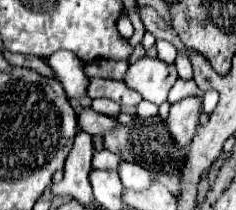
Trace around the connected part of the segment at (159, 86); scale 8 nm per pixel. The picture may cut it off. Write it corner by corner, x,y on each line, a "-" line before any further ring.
142,58
136,64
128,66
128,72
124,76
124,82
142,94
144,100
162,104
168,98
170,88
174,86
178,78
176,66
166,64
160,58

